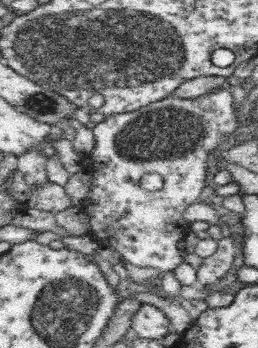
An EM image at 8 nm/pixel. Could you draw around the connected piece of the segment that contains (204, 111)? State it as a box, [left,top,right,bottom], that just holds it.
[81,86,240,273]

